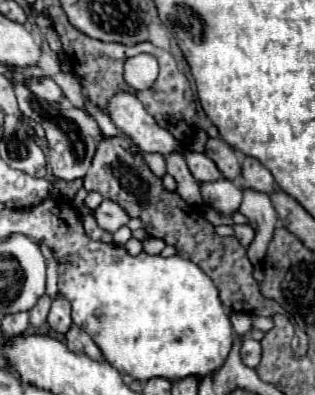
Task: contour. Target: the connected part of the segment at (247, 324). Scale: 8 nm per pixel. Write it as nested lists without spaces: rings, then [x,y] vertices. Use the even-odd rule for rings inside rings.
[[[232,312],[232,314],[230,314],[230,322],[232,322],[234,332],[240,334],[240,336],[246,334],[246,332],[252,328],[252,320],[250,320],[250,316],[244,314],[244,312]]]

